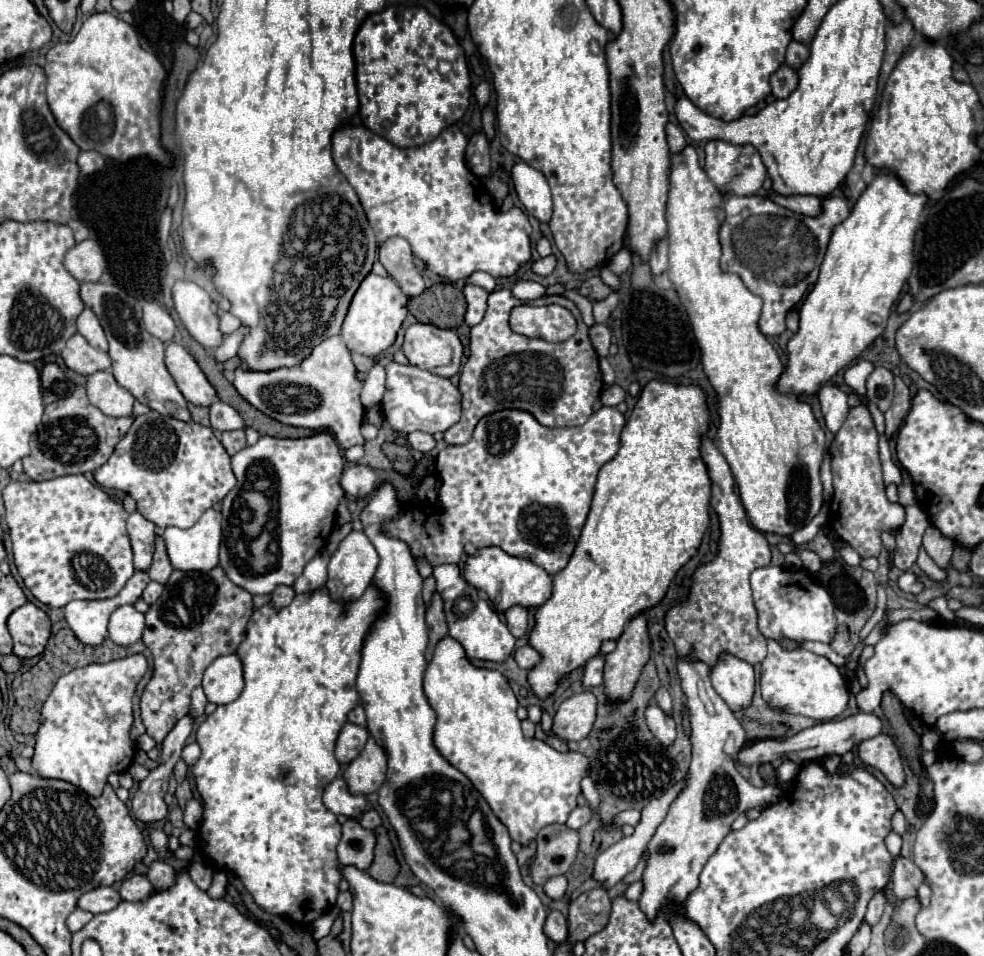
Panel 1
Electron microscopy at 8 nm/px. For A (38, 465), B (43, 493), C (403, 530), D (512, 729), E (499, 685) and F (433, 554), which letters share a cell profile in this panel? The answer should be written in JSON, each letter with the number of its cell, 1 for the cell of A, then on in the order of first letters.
{"A":1,"B":2,"C":3,"D":4,"E":4,"F":3}

